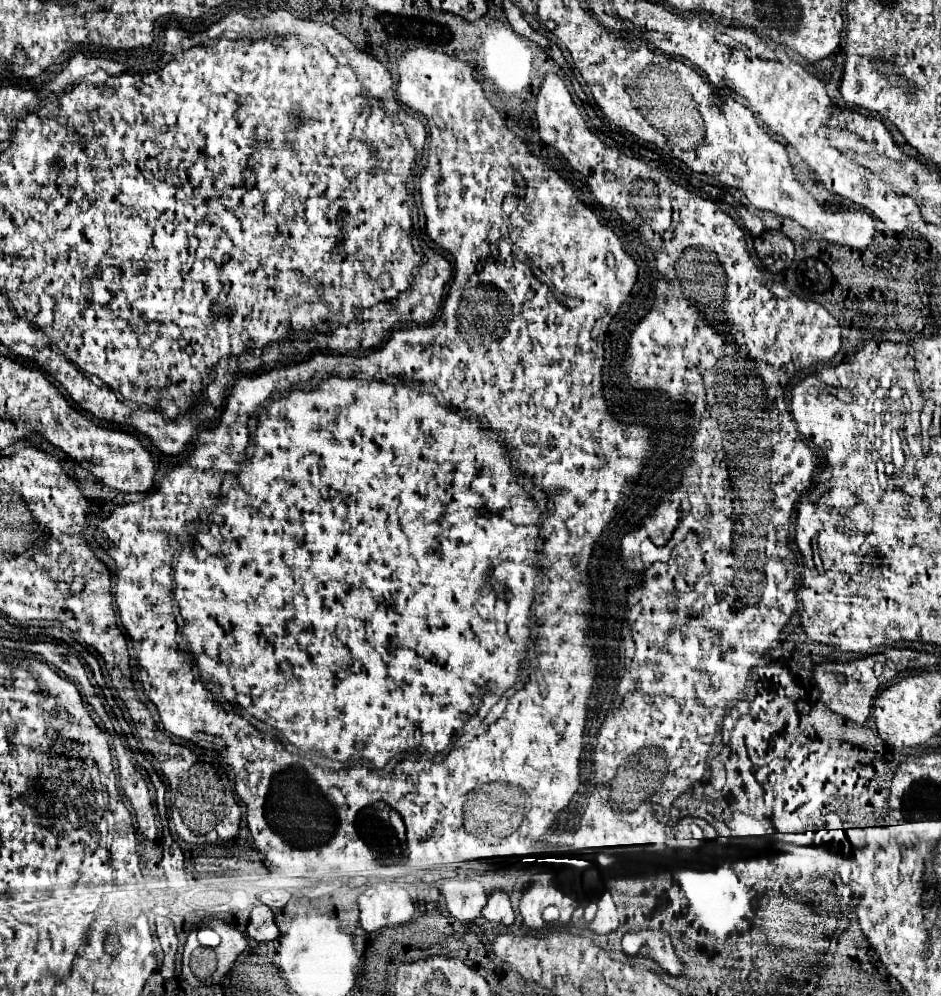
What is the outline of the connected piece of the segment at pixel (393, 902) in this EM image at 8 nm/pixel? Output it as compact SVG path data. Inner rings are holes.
M375 883L367 887L359 899L359 923L371 933L383 927L395 927L409 923L415 905L409 893L399 883Z

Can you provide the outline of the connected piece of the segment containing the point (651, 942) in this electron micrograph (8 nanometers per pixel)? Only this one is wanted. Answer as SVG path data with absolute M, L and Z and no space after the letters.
M641 931L641 933L625 933L623 935L623 953L629 957L641 955L659 963L665 973L679 975L683 965L673 951L671 939L665 931Z

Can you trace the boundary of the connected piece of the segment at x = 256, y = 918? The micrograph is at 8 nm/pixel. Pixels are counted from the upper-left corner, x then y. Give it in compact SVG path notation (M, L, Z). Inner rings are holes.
M257 905L251 911L251 919L247 923L247 935L255 941L271 941L277 939L279 929L275 925L273 911L267 905Z

